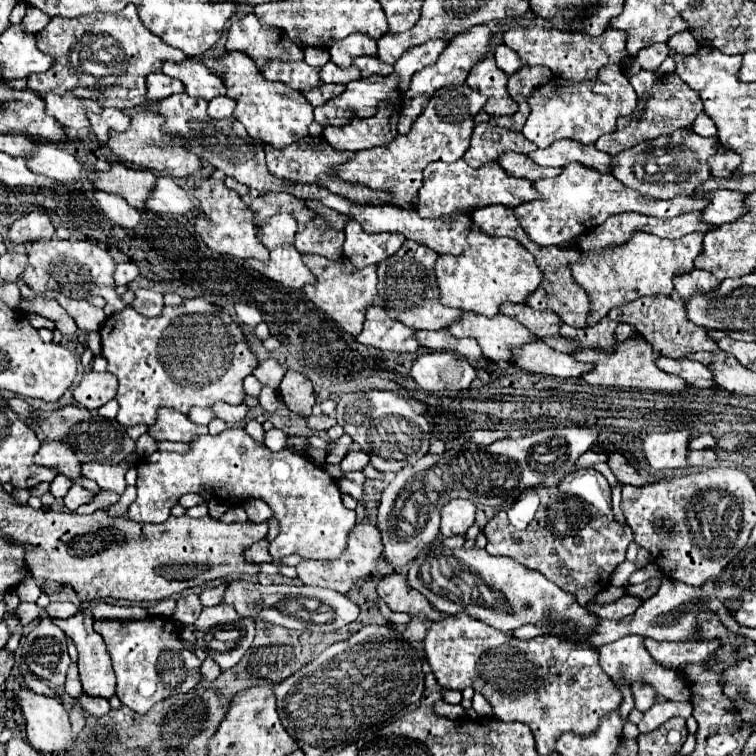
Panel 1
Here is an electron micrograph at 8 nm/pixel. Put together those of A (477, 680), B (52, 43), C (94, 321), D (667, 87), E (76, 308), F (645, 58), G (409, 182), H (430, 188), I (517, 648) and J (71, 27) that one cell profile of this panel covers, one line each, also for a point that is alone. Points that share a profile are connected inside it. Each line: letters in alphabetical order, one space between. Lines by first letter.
A I
B J
C E
D
F
G
H

